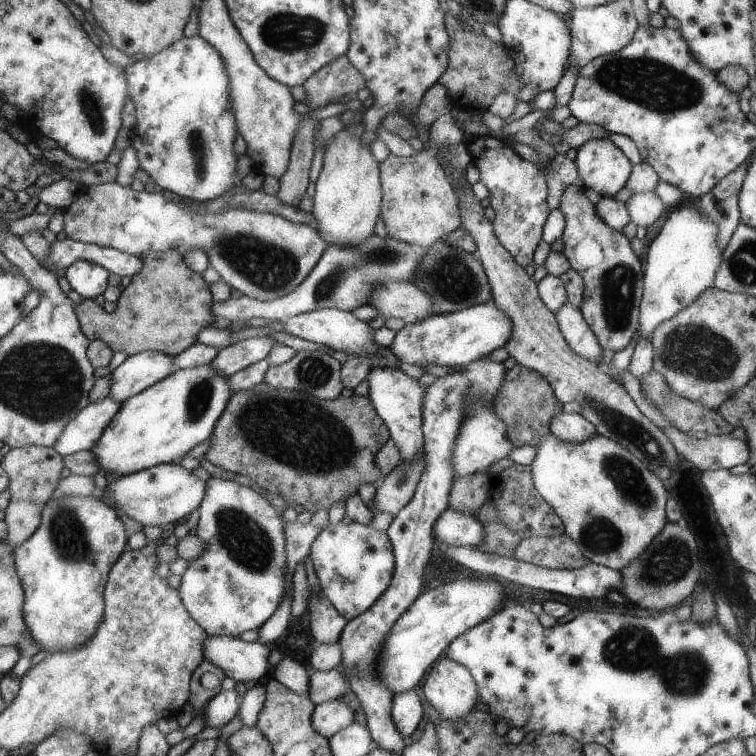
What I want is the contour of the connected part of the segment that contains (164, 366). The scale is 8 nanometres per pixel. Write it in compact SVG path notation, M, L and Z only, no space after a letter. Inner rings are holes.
M143 351L129 355L111 372L109 396L121 404L126 398L170 375L173 356L159 351Z

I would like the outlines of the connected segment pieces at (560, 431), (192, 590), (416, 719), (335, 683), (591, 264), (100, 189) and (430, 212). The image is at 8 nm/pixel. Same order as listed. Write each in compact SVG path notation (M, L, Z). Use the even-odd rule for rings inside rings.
M557 413L550 422L549 434L564 443L580 443L597 434L595 427L580 414Z
M210 477L206 481L206 492L202 498L199 508L199 518L196 524L197 536L204 542L204 553L197 557L195 560L187 561L185 572L181 575L181 583L178 589L178 593L181 595L183 606L190 613L191 618L195 619L195 622L199 623L206 634L209 635L229 635L236 637L240 632L244 630L251 630L252 628L259 628L263 622L265 622L271 613L277 610L279 604L282 602L282 598L287 595L291 596L291 586L289 586L290 573L286 568L286 538L285 538L285 524L283 524L279 514L274 507L272 507L263 496L257 491L254 491L251 487L239 485L235 481L227 481L223 478Z
M418 688L394 694L390 717L396 726L398 733L409 736L418 728L422 720L423 708L421 707L421 694Z
M338 668L328 671L315 671L311 669L308 674L307 698L315 705L331 699L337 699L349 690L349 685L342 677Z
M576 184L563 185L566 187L557 208L565 219L560 236L563 242L561 253L584 282L582 301L578 309L603 352L615 353L631 342L641 321L639 298L642 298L641 278L644 277L641 276L641 264L621 231L614 231L598 217L594 197L587 195Z
M116 181L101 183L82 188L79 196L63 208L62 230L68 239L107 247L130 255L153 252L175 247L181 256L189 249L203 251L223 282L231 288L236 288L241 294L247 293L252 299L262 303L272 301L298 288L299 285L313 272L314 266L321 260L327 247L325 238L308 225L292 223L279 215L259 213L246 209L226 210L216 215L198 214L184 209L177 201L168 199L159 190L153 192L137 192L131 187L124 187Z
M450 113L438 116L429 128L427 148L412 157L398 157L389 153L381 166L381 214L387 236L412 245L428 247L437 245L446 234L462 226L458 199L440 162L437 160L439 145L453 145L463 132L457 128Z

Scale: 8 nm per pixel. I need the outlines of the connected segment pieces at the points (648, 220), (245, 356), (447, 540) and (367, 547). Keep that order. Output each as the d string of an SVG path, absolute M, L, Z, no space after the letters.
M653 191L631 193L631 196L624 202L630 221L635 226L645 228L653 222L667 207Z
M269 336L247 338L233 344L229 343L217 351L210 364L220 375L230 377L234 372L267 356L275 343L277 342Z
M448 507L434 522L435 544L445 547L474 547L485 540L485 528L473 516Z
M342 520L335 525L326 525L312 540L311 558L321 594L346 620L351 620L365 612L388 588L394 570L393 543L383 531L376 531L367 525Z

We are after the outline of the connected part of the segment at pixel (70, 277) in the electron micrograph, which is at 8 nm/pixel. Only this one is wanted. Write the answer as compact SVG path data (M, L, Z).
M78 260L64 270L64 277L77 294L93 299L107 288L110 273L98 264Z

